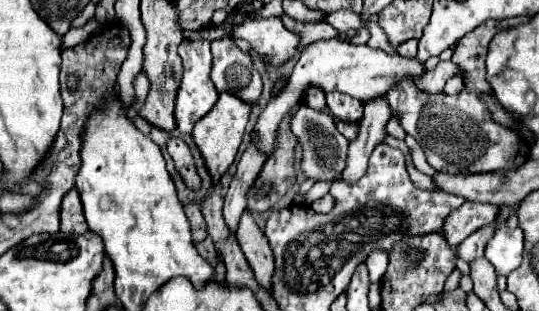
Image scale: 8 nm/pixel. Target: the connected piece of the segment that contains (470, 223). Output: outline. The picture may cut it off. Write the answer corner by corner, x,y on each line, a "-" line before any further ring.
465,202
453,210
443,224
443,236
451,246
459,246
467,236
471,236
481,226
487,226
497,220
501,208
491,204
473,204

